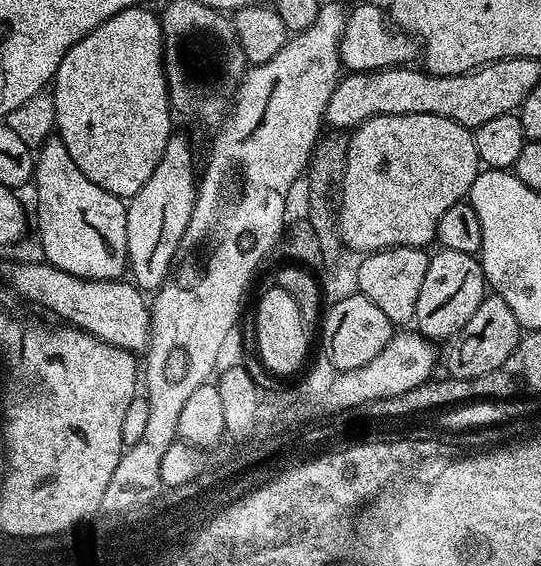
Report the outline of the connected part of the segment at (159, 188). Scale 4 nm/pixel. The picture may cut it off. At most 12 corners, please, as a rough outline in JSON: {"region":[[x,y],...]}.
{"region":[[172,135],[126,202],[127,264],[144,291],[170,278],[197,192]]}

